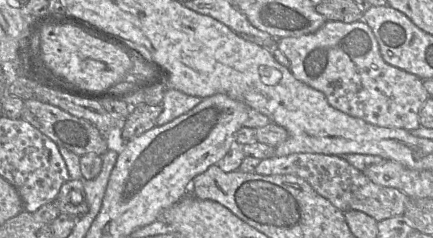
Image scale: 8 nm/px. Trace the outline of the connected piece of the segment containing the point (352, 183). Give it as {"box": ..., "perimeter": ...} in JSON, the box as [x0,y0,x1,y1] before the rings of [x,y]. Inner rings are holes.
{"box":[254,153,409,222],"perimeter":[[[294,153],[262,159],[254,170],[261,175],[291,174],[307,181],[322,197],[342,212],[360,211],[377,222],[403,216],[409,197],[402,191],[373,183],[362,171],[349,164],[342,156],[317,153]]]}

